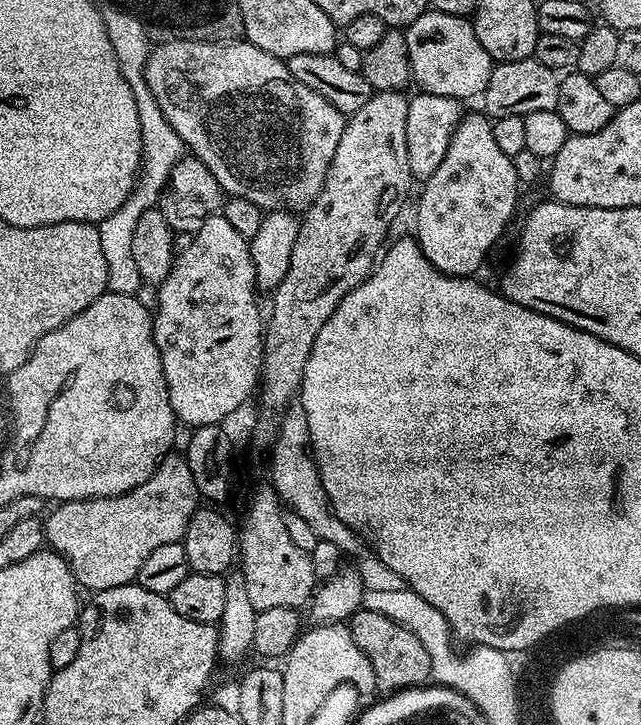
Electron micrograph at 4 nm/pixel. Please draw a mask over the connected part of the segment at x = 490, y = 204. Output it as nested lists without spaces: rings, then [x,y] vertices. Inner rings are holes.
[[[477,110],[469,116],[468,113],[461,115],[446,150],[446,158],[442,158],[442,166],[434,170],[429,180],[423,181],[421,188],[424,189],[420,192],[420,205],[416,208],[416,243],[440,272],[446,272],[449,276],[471,277],[487,258],[488,251],[495,246],[496,239],[503,234],[516,208],[516,191],[522,188],[516,179],[513,157],[498,150],[494,142],[492,120],[483,111]]]

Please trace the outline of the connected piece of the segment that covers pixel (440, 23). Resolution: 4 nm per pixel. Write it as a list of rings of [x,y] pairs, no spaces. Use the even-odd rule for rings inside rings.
[[[429,10],[414,18],[404,37],[410,54],[413,81],[417,85],[420,83],[423,91],[461,102],[467,101],[467,96],[479,97],[484,93],[486,82],[490,82],[494,61],[490,54],[486,54],[482,42],[478,42],[478,34],[474,34],[469,17]]]

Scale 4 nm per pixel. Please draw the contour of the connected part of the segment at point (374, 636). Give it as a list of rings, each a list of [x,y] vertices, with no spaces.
[[[361,607],[360,611],[352,615],[350,627],[354,642],[358,642],[358,646],[374,666],[376,683],[381,689],[419,688],[429,683],[432,675],[430,654],[426,652],[426,646],[422,646],[422,642],[406,626],[400,626],[398,622],[386,618],[386,614],[374,614],[374,610]]]

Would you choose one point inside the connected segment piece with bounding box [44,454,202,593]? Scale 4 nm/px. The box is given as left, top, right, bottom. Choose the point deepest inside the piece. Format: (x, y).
(105, 541)

